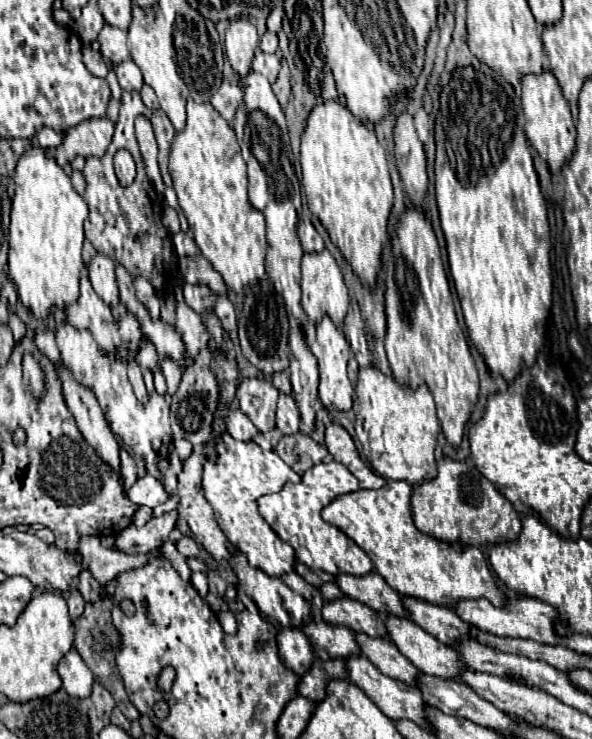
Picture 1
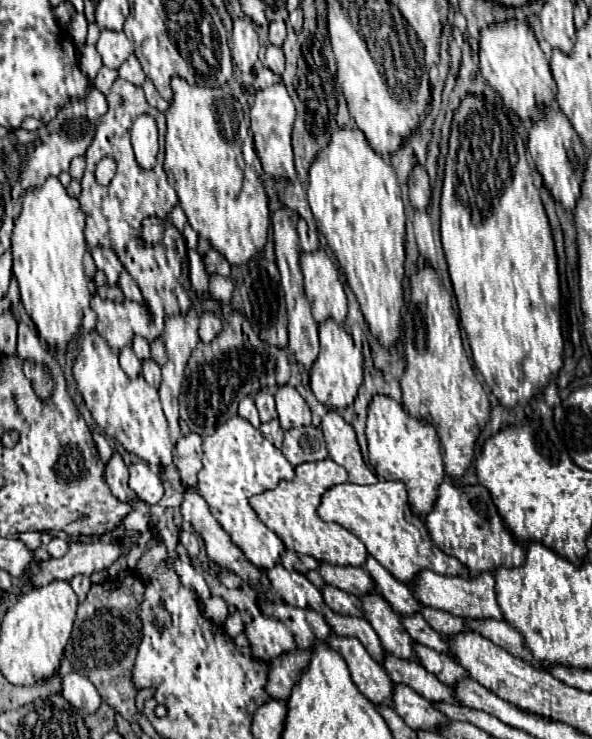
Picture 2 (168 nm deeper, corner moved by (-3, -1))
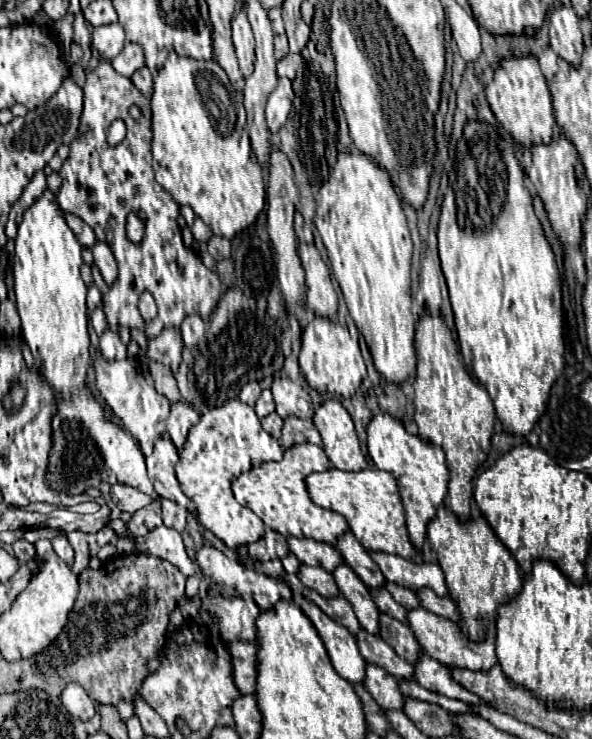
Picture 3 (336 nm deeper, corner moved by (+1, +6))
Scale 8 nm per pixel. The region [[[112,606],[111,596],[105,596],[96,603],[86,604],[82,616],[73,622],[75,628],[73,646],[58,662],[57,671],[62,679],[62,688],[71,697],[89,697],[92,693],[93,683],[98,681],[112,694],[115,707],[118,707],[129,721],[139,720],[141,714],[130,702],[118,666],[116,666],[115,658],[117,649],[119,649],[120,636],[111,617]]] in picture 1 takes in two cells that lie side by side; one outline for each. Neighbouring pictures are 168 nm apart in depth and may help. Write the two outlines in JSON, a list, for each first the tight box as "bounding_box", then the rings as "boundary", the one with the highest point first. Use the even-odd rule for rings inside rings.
[{"bounding_box":[73,596,141,721],"boundary":[[[105,596],[103,599],[96,601],[96,603],[86,604],[82,616],[73,622],[75,628],[73,646],[86,662],[86,666],[89,667],[94,674],[95,681],[101,683],[101,685],[106,687],[108,692],[112,694],[115,707],[118,707],[129,721],[139,720],[141,714],[138,709],[134,707],[134,704],[130,702],[118,666],[116,666],[115,658],[117,649],[119,649],[120,636],[117,627],[114,627],[111,617],[112,606],[113,599],[111,599],[111,596]]]},{"bounding_box":[57,646,95,698],"boundary":[[[74,646],[60,659],[57,671],[62,679],[62,688],[68,695],[74,698],[86,698],[91,695],[95,682],[94,674]]]}]

